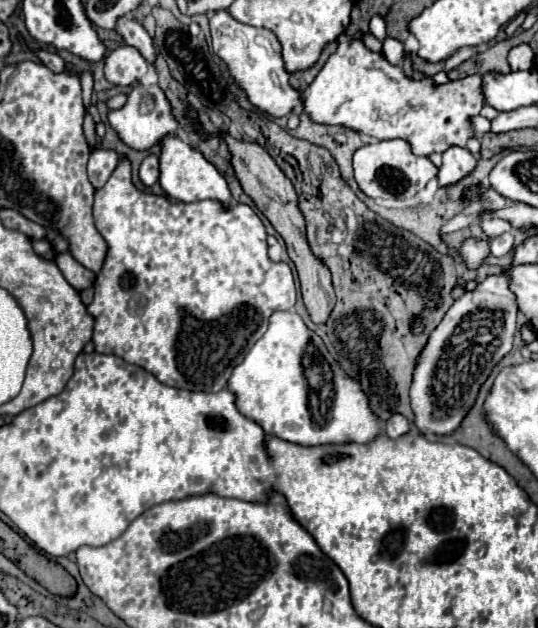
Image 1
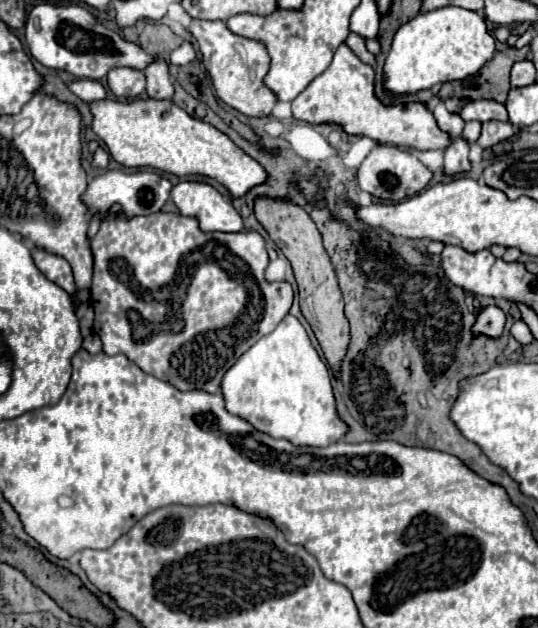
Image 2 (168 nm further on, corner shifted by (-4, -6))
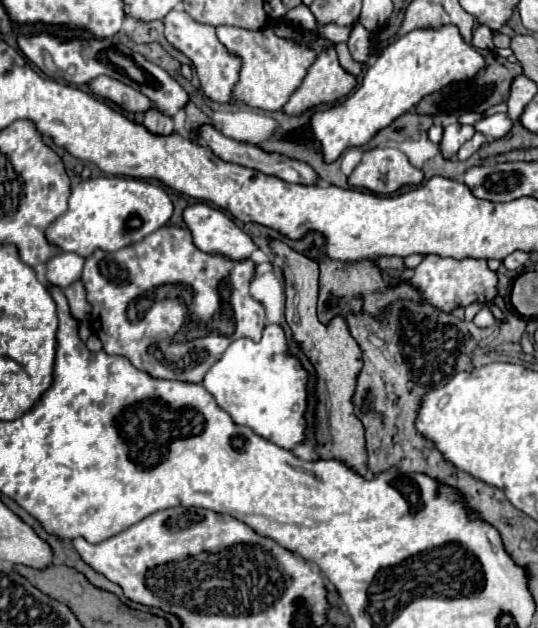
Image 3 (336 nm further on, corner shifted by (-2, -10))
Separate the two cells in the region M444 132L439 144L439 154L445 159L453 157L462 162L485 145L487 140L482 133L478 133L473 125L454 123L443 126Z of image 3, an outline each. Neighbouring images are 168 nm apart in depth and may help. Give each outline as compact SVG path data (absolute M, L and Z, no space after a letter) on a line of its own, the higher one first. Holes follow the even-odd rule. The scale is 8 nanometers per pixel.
M454 123L443 126L444 132L439 144L439 154L442 154L445 159L451 159L456 156L456 153L462 144L470 140L477 131L473 125Z
M474 133L474 136L472 136L470 140L466 141L466 143L459 147L456 156L454 157L463 162L468 159L468 157L470 158L473 154L476 154L480 147L485 145L486 142L486 137L484 137L482 133Z

